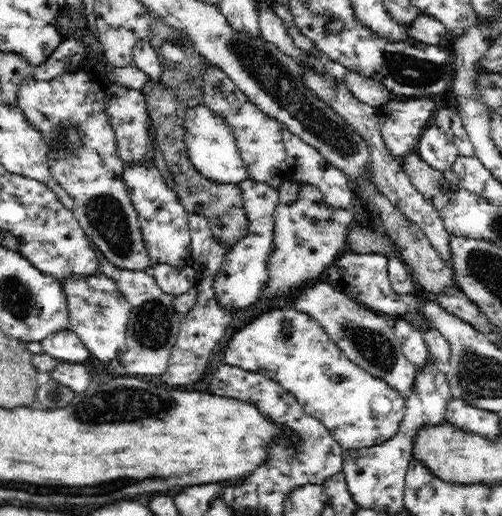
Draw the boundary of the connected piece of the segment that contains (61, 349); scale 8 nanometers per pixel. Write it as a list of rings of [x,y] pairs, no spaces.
[[[72,330],[53,333],[40,341],[42,353],[52,356],[60,362],[84,363],[90,359],[91,353],[82,340]]]

